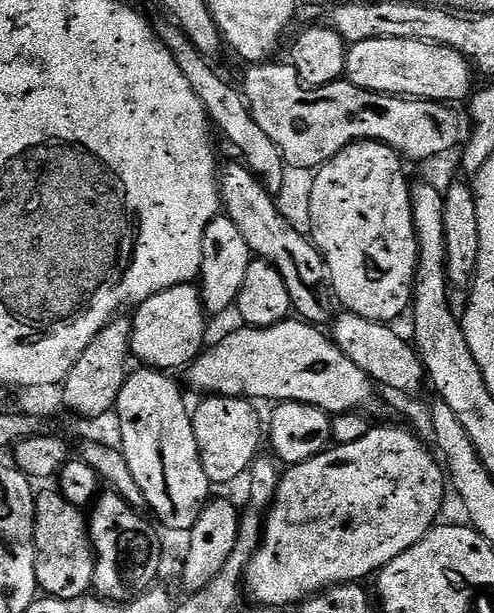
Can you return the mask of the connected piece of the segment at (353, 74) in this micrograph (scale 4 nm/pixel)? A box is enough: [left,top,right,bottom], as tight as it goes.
[346,39,472,103]

